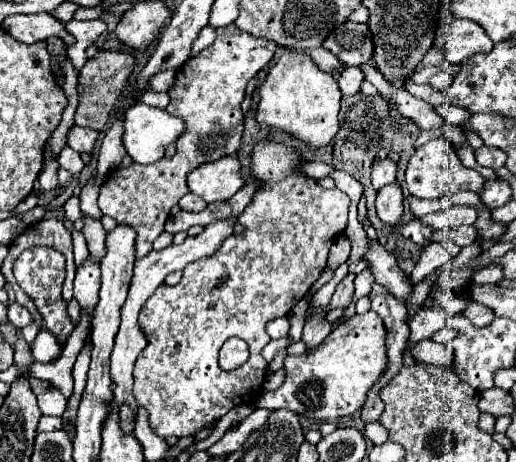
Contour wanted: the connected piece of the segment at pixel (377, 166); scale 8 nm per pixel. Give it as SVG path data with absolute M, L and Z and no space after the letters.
M374 159L372 163L372 185L378 191L378 187L384 187L386 183L392 183L396 179L396 163L392 159Z

